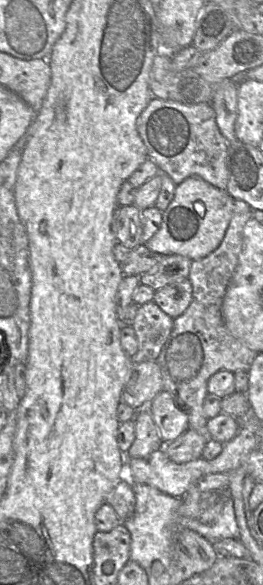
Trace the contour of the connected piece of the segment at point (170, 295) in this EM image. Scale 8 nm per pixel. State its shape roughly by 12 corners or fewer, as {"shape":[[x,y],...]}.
{"shape":[[189,278],[156,290],[152,301],[171,318],[192,301]]}

